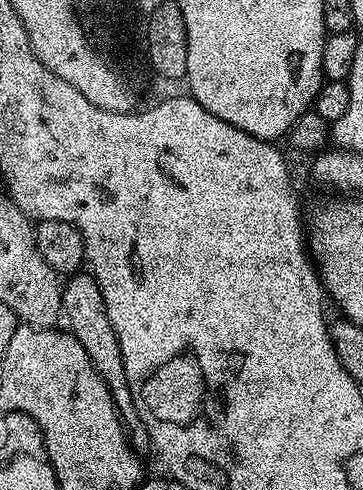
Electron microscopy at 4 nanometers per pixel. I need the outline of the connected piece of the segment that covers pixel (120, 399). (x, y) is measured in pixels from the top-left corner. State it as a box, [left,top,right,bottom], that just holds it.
[63,273,149,453]

